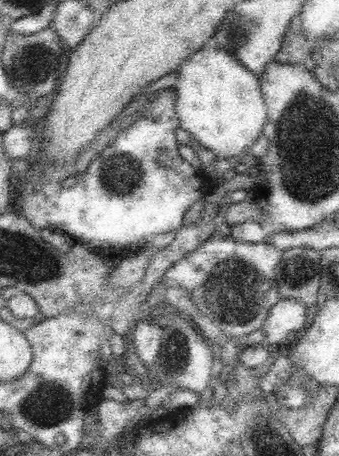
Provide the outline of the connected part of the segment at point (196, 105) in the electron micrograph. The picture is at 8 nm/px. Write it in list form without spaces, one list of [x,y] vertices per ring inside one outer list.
[[[206,46],[180,66],[176,82],[176,116],[193,141],[223,158],[238,159],[260,138],[268,111],[259,78],[223,50]]]

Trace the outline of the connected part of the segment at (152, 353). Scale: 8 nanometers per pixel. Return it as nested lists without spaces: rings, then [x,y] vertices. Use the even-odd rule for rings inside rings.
[[[143,319],[134,324],[132,330],[133,346],[143,364],[152,366],[157,359],[163,327],[155,324],[152,319]]]

